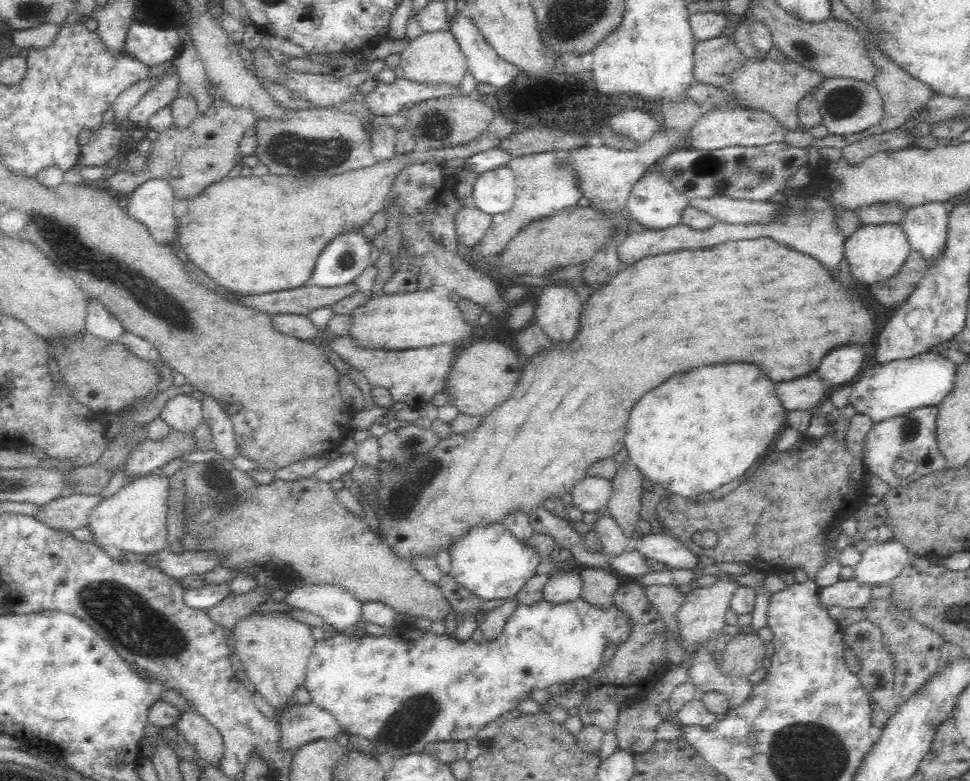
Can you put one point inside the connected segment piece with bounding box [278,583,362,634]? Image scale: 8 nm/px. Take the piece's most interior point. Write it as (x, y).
(334, 604)

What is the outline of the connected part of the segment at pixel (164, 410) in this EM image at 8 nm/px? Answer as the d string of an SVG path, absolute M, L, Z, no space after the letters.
M188 393L171 397L161 408L160 417L169 427L182 432L190 432L203 420L202 401Z

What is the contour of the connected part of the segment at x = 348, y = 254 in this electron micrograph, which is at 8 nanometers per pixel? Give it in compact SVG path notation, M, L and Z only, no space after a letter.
M361 231L337 237L320 254L308 284L332 288L356 281L372 265L372 247Z

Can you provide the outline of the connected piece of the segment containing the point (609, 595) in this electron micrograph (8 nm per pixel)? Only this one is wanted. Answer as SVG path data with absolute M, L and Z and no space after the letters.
M586 567L582 570L582 599L596 605L612 605L614 592L620 588L626 578L612 570Z

